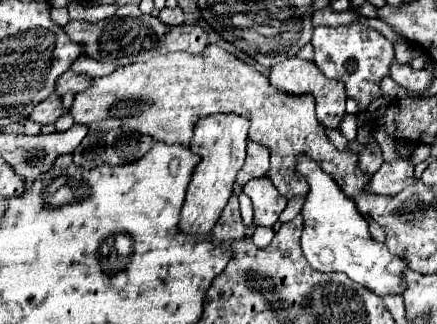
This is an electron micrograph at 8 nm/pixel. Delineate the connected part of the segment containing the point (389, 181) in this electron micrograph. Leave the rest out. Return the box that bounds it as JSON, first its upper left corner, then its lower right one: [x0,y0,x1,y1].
[364,159,414,197]

